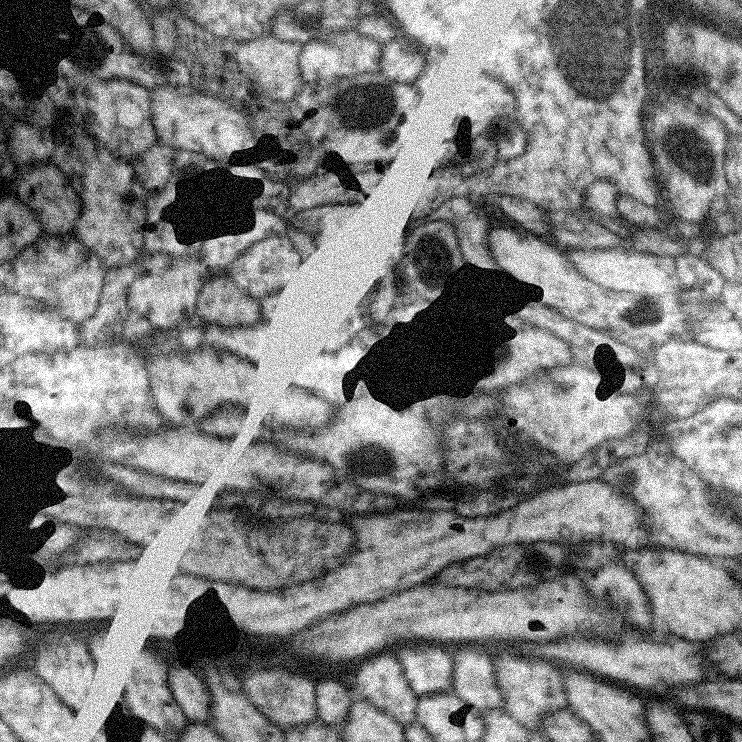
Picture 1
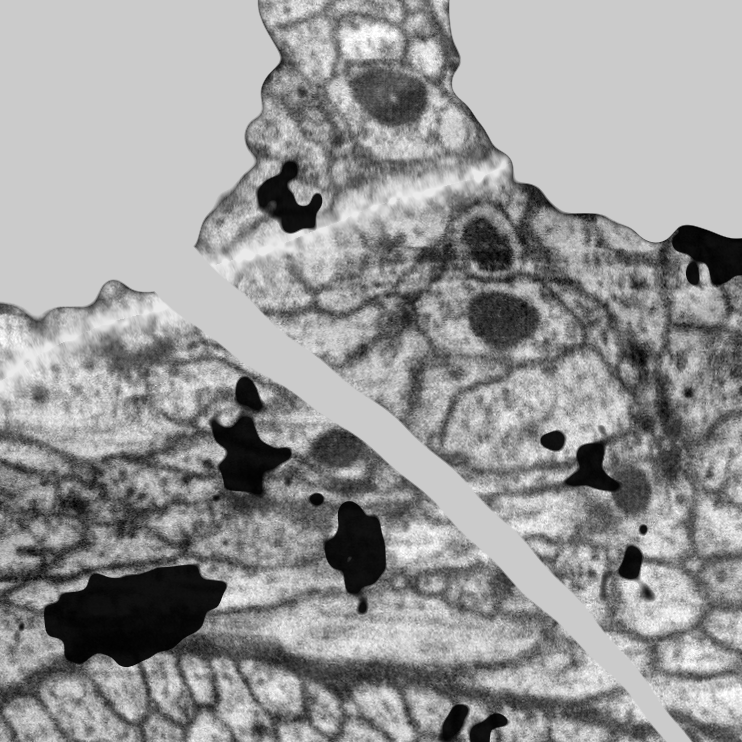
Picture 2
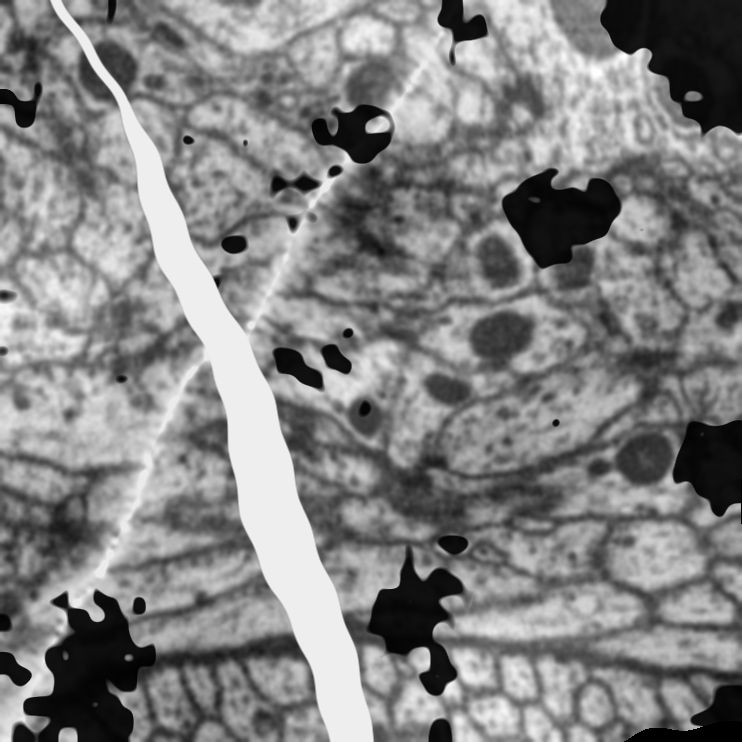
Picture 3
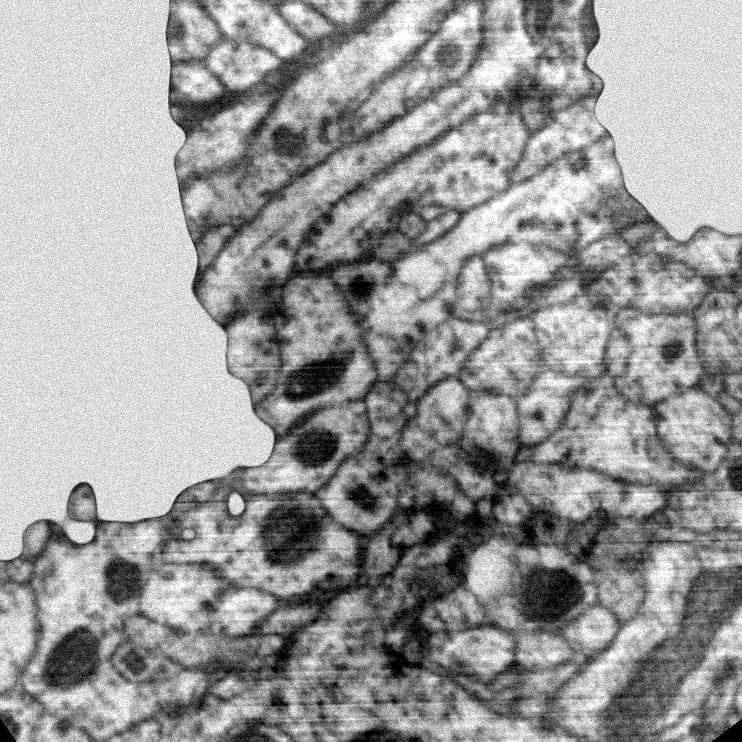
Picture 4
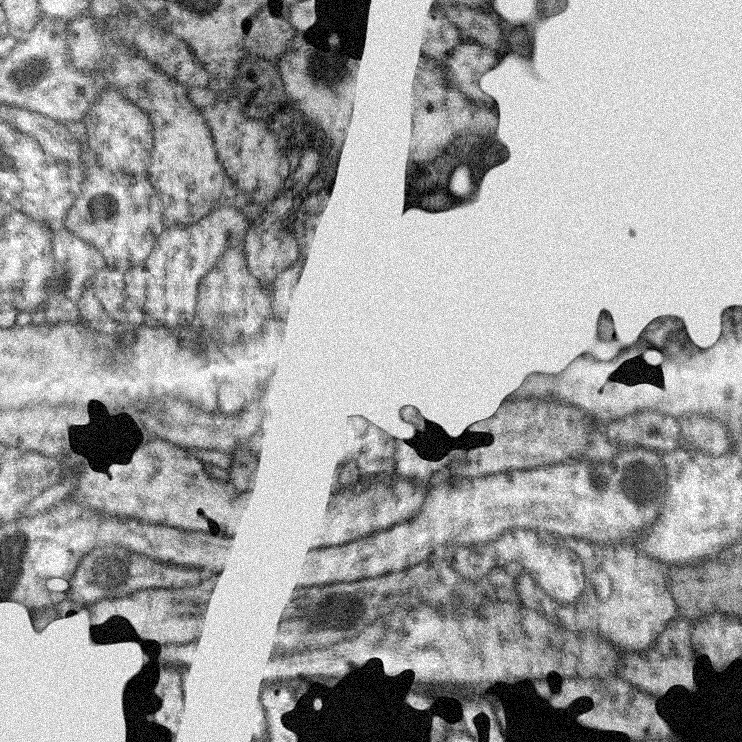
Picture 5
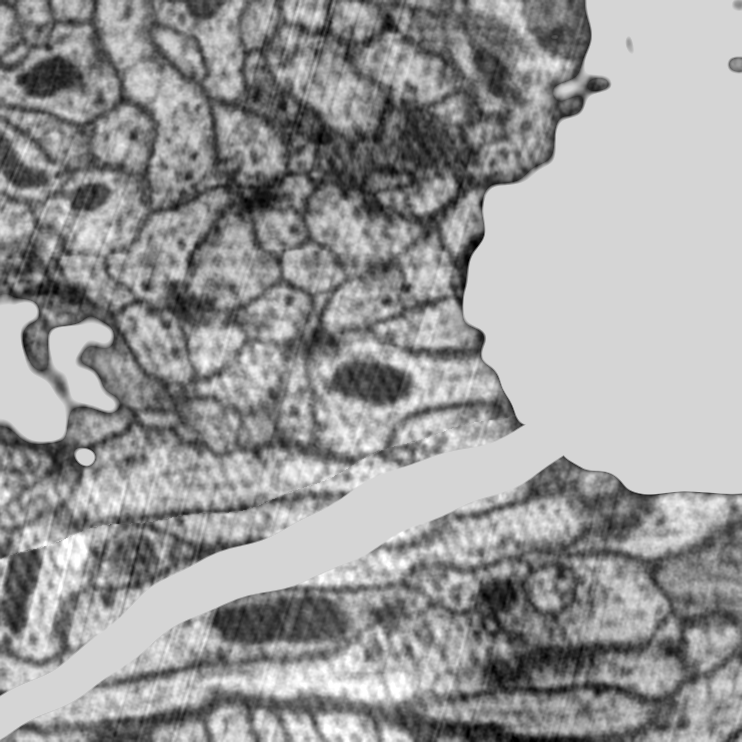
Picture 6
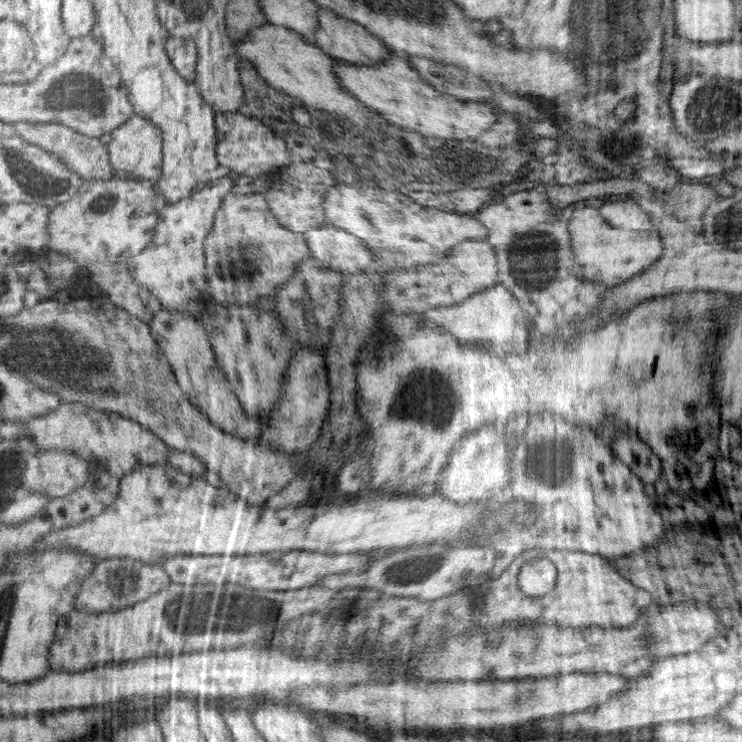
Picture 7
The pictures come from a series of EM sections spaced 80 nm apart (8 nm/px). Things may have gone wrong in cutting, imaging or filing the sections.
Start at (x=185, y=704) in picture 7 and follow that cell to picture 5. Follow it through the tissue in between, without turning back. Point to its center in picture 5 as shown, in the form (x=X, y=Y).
(x=170, y=710)

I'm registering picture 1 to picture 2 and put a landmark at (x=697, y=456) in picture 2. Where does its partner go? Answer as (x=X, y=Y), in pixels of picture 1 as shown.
(x=693, y=440)

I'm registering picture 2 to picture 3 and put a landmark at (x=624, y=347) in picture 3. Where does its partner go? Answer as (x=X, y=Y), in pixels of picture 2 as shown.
(x=612, y=361)

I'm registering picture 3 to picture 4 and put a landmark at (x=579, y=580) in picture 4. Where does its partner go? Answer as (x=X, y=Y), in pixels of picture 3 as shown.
(x=343, y=84)

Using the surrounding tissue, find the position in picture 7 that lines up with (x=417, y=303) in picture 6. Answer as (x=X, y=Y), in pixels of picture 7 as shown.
(x=470, y=288)

